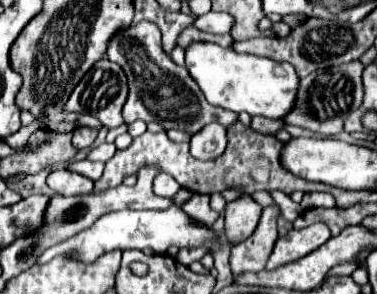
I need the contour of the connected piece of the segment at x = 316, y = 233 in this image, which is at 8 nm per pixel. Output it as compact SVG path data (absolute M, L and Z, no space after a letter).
M314 223L304 229L292 229L284 237L278 237L266 269L276 269L280 265L292 263L292 261L312 253L314 249L324 245L328 239L330 239L330 231L324 223Z

